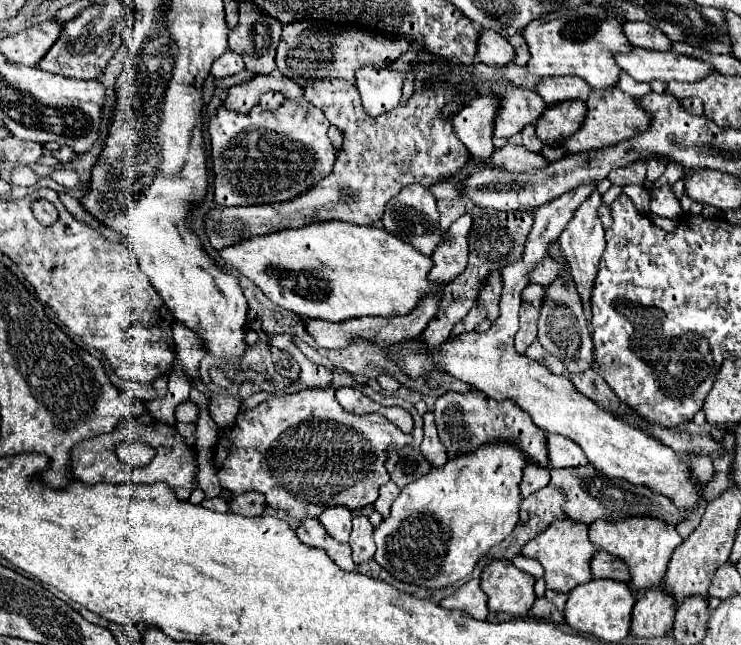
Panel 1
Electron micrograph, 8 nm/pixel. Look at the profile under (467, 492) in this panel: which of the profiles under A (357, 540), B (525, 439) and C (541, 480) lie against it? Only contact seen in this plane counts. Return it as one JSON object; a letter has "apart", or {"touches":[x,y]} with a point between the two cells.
{"A":{"touches":[374,543]},"B":{"touches":[492,441]},"C":{"touches":[521,480]}}

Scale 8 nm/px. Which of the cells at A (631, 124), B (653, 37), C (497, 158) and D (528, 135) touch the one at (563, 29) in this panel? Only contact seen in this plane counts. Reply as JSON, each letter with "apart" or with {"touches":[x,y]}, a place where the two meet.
{"A":{"touches":[603,88]},"B":{"touches":[624,35]},"C":"apart","D":"apart"}

